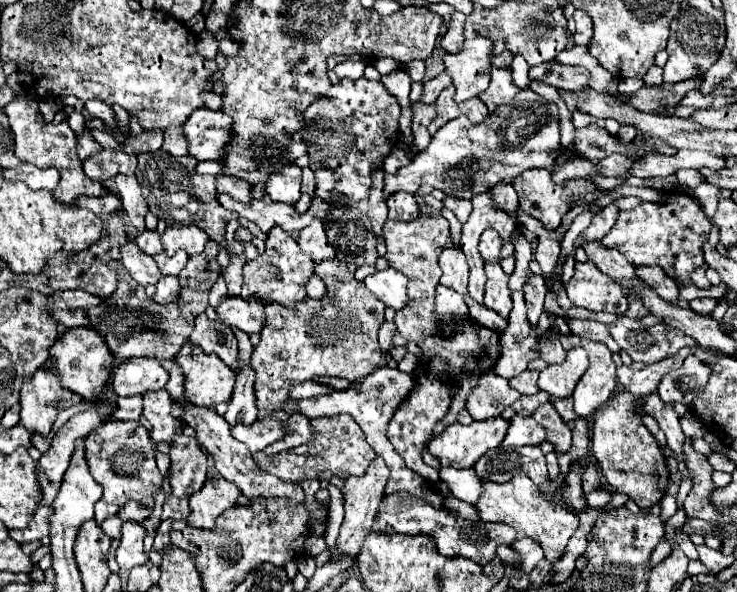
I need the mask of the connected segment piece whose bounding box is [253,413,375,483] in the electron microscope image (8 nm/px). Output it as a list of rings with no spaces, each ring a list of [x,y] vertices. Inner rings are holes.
[[[341,413],[341,415],[333,415],[333,417],[313,419],[311,423],[317,429],[317,437],[311,443],[281,451],[277,455],[255,453],[253,459],[255,459],[257,467],[267,473],[273,473],[289,483],[299,483],[303,479],[317,479],[317,481],[331,479],[331,477],[345,479],[349,475],[365,473],[371,459],[375,459],[375,453],[373,453],[373,449],[369,449],[369,443],[365,441],[365,435],[361,433],[361,427],[353,421],[353,417]]]

